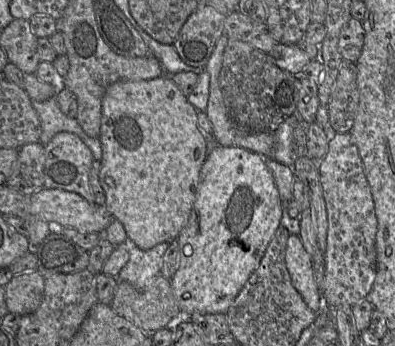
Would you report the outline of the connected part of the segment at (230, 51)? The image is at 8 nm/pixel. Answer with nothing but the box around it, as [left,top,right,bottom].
[219,38,299,133]

